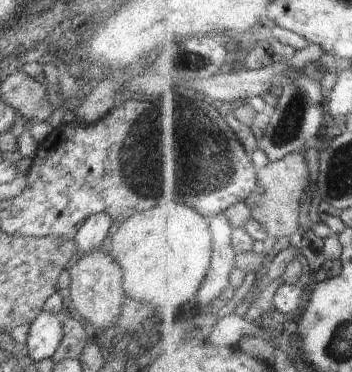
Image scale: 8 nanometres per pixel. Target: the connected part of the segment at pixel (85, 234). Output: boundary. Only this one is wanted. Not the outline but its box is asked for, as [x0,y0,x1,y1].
[74,212,113,254]

